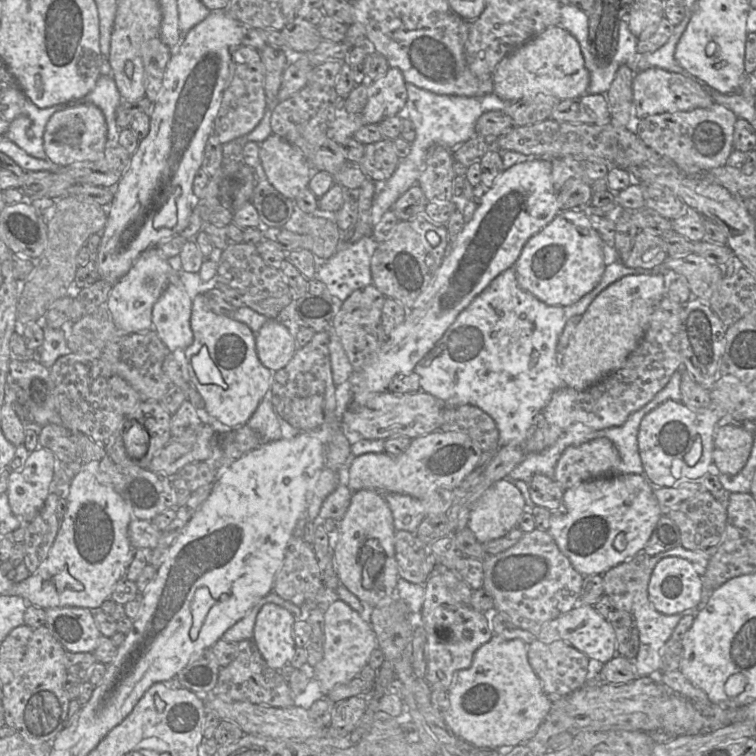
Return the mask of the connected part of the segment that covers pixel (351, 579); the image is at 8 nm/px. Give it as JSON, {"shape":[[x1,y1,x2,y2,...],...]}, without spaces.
{"shape":[[369,489,352,493,343,519,338,522,338,538,333,549,335,571,341,584,361,603,372,608,394,601,399,578,395,557,395,527,385,494]]}

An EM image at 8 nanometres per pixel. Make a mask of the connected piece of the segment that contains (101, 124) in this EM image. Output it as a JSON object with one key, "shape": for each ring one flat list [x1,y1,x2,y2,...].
{"shape":[[76,104,55,112,43,133,43,147,47,159,58,166,98,160,107,142,107,125,103,113,92,104]]}

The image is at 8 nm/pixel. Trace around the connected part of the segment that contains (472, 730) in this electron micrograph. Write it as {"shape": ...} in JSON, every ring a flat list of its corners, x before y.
{"shape":[[493,634,487,643,476,650,470,667,457,672,448,690,448,707,443,717,458,737,479,748,498,749,514,747,535,734,553,701,544,692,540,679,529,663,528,646,519,638,508,640]]}

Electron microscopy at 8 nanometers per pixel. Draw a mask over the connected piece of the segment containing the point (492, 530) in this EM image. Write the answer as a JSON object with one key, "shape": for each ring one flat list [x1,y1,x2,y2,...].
{"shape":[[504,478,491,485,475,502,467,528,480,543,507,534,518,525,525,501,517,486]]}

